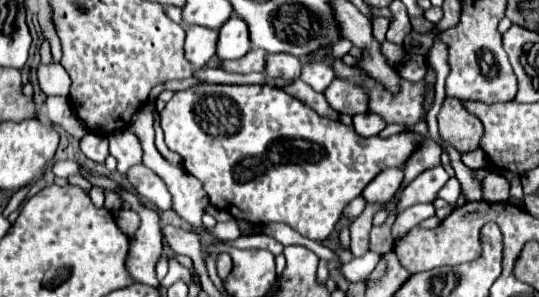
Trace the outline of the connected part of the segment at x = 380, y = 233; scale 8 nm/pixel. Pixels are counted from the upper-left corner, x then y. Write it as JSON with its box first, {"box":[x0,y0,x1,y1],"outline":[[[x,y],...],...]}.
{"box":[371,196,399,254],"outline":[[[399,196],[395,198],[395,202],[387,208],[389,212],[391,212],[391,216],[389,216],[389,220],[383,224],[383,226],[379,226],[379,228],[373,228],[371,230],[371,250],[373,252],[377,252],[377,254],[385,254],[391,246],[393,246],[393,236],[391,236],[391,226],[393,226],[393,222],[395,222],[395,204],[397,204],[397,200],[399,200]]]}

